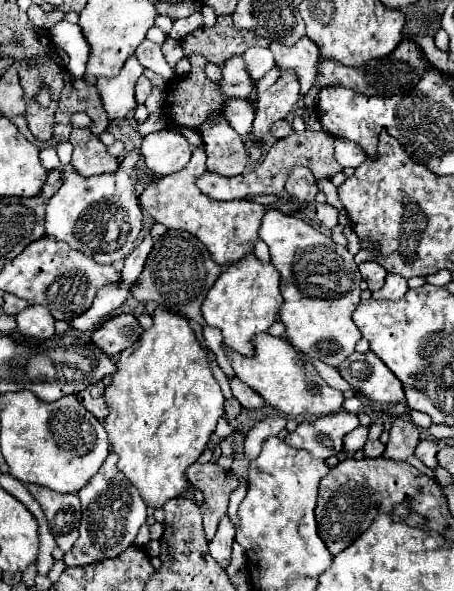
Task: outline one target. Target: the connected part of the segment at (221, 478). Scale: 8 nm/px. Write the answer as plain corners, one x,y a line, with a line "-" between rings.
194,463
188,469
188,481
204,493
204,531
206,539
212,541
220,523
220,517
228,509
228,499
232,491
238,487
238,479
232,471
220,467
218,463

